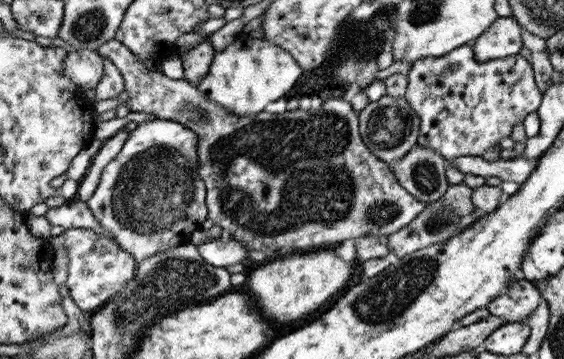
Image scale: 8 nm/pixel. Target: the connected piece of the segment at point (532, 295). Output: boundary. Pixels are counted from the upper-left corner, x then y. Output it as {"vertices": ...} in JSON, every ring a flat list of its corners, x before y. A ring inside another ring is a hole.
{"vertices":[[521,280,512,285,508,293,494,300,488,307,490,314,508,322,524,322,541,303,541,294,535,284]]}

